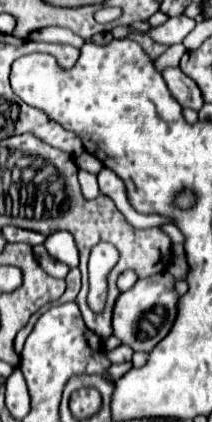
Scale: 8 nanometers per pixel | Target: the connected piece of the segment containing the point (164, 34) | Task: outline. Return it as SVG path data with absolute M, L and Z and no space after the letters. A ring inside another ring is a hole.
M177 16L177 18L169 18L165 24L151 28L149 36L157 42L157 44L165 44L165 46L173 46L179 44L191 30L195 28L195 22L187 16Z

